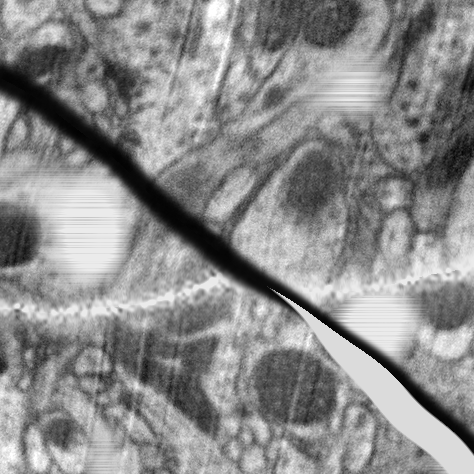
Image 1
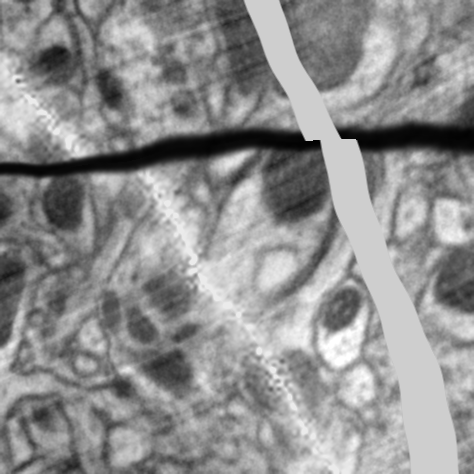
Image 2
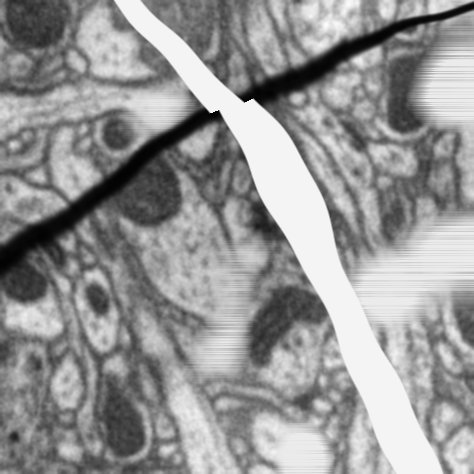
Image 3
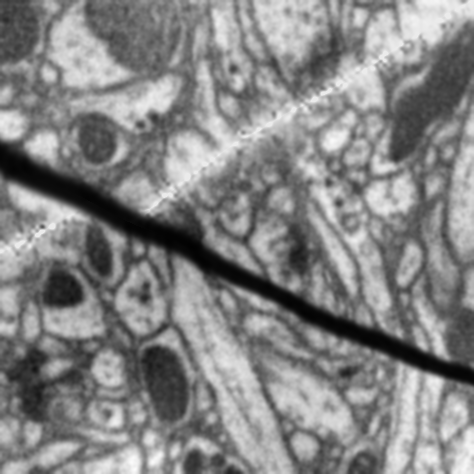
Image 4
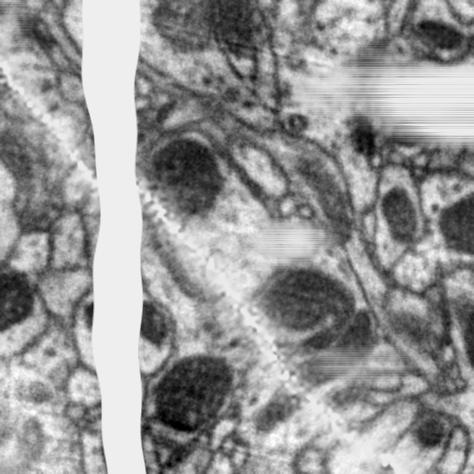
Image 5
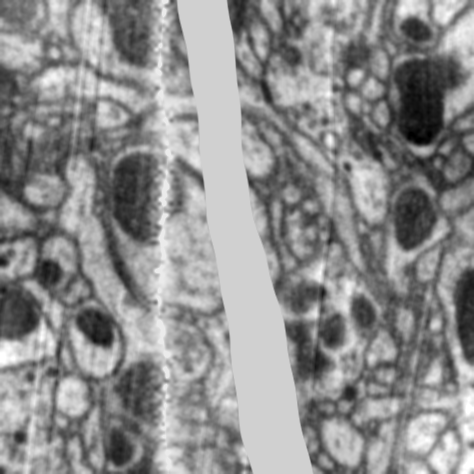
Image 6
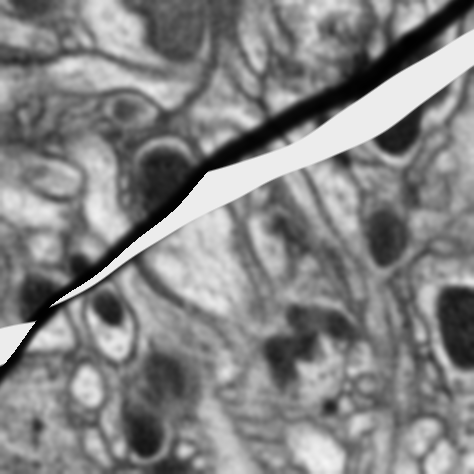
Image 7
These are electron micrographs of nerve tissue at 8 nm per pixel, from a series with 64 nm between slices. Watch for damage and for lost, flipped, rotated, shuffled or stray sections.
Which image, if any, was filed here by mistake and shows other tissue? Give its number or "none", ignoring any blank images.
none

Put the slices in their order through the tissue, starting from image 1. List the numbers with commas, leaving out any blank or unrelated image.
1, 5, 2, 6, 7, 3, 4

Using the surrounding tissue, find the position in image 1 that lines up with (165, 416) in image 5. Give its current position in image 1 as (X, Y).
(323, 407)

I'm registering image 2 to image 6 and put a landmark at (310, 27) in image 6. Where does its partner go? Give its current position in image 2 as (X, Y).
(155, 65)

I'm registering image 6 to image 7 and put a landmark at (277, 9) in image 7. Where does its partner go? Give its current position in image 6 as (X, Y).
(281, 0)

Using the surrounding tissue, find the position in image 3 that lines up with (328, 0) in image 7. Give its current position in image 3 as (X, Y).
(340, 14)

